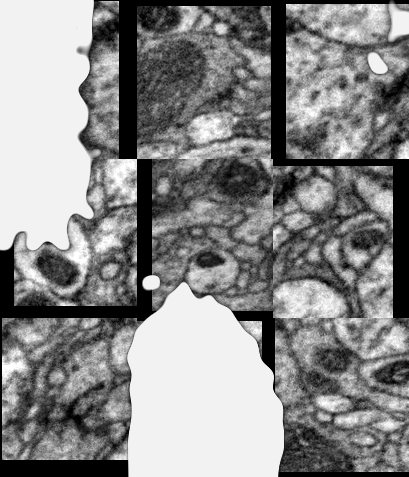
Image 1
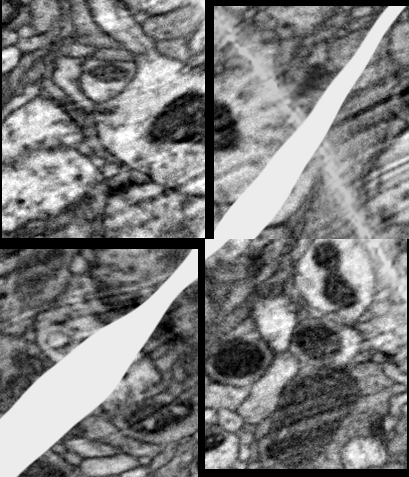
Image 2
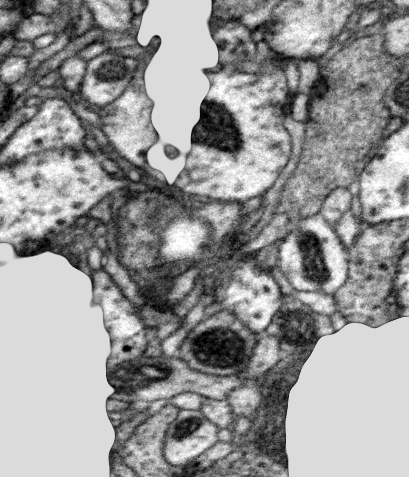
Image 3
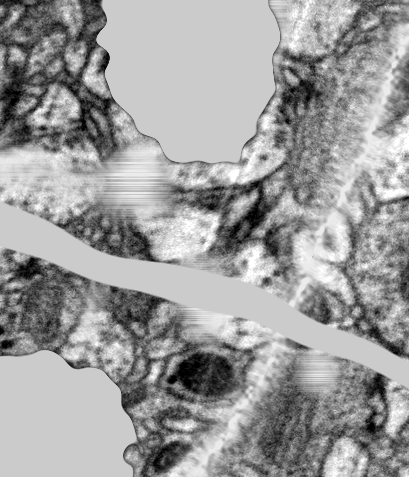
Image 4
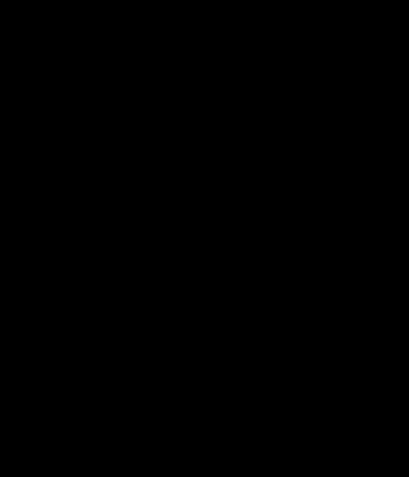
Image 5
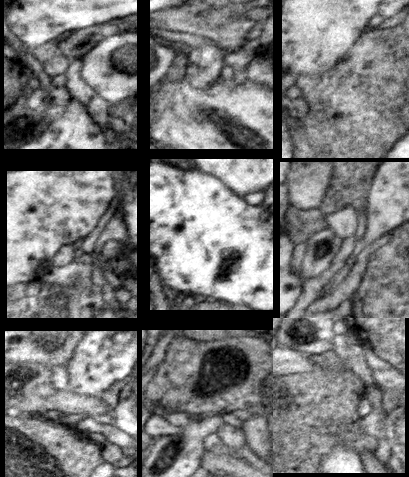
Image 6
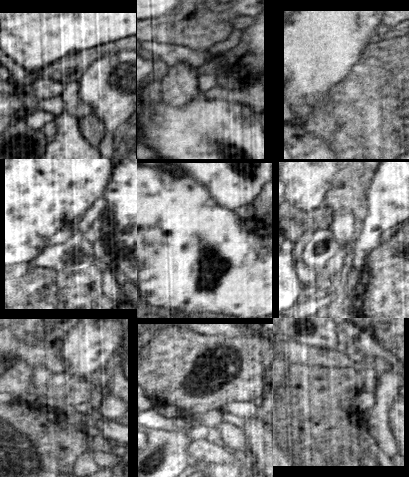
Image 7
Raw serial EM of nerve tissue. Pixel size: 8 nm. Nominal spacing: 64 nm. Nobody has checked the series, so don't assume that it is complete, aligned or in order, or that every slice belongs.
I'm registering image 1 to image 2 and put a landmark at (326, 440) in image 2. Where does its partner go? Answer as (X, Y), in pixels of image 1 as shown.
(172, 117)

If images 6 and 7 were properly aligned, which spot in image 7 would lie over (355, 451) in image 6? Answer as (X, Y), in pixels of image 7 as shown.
(354, 443)

